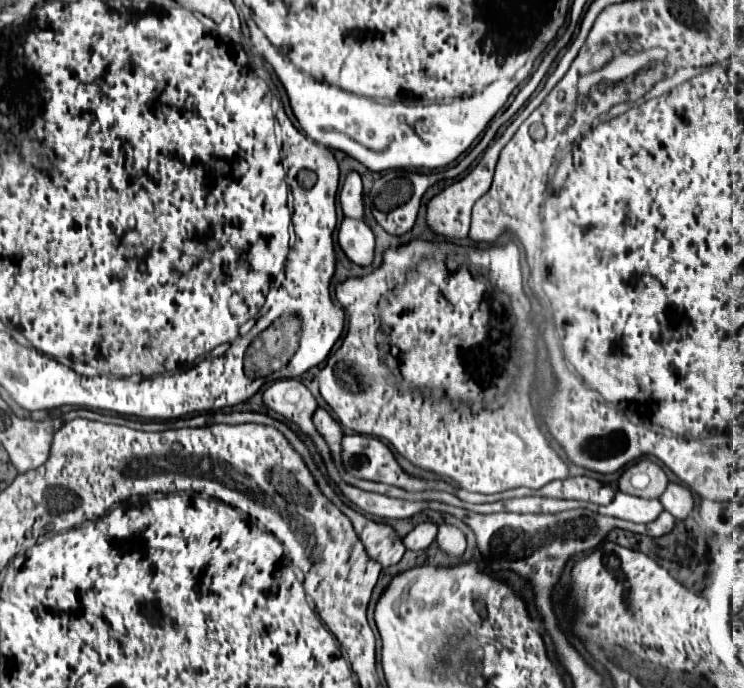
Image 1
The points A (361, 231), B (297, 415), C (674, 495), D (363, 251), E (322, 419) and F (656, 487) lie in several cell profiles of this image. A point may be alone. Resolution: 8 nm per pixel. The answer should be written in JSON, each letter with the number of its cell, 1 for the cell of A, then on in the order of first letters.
{"A":1,"B":2,"C":3,"D":1,"E":4,"F":5}

